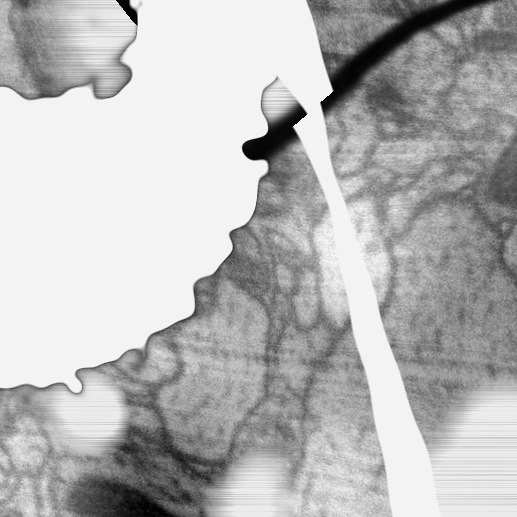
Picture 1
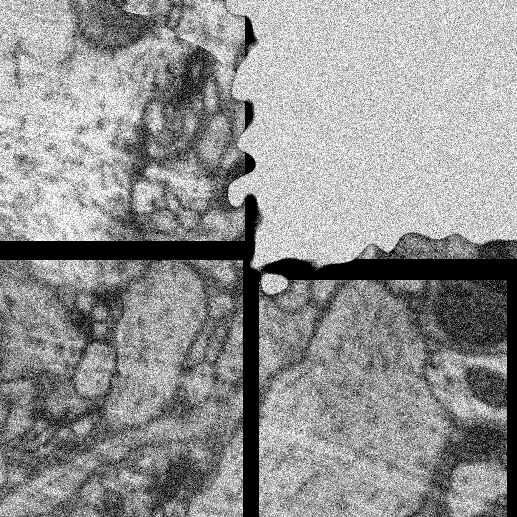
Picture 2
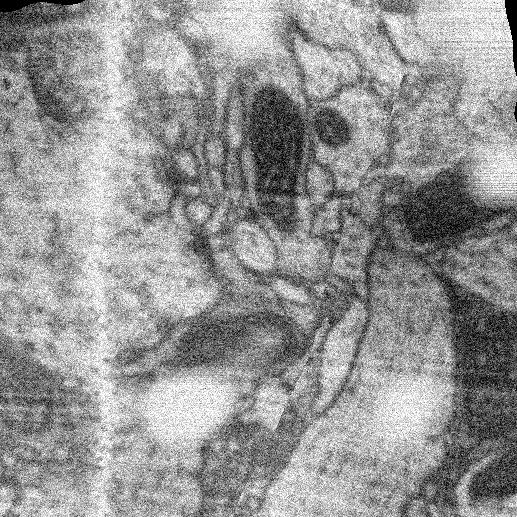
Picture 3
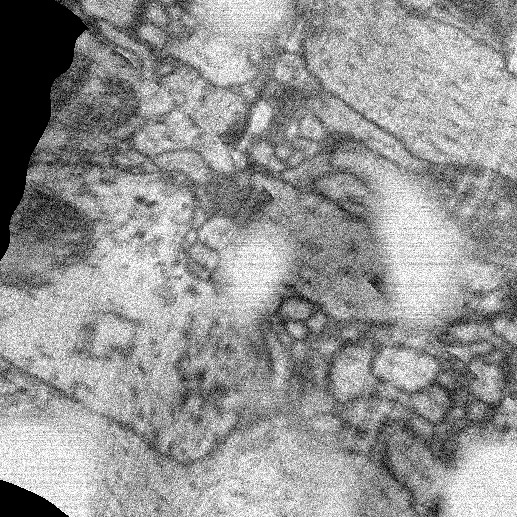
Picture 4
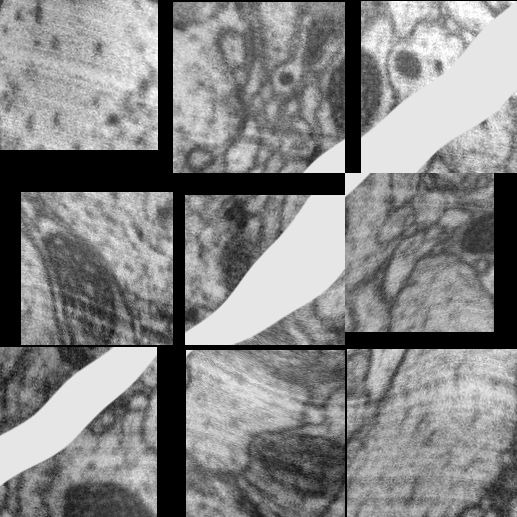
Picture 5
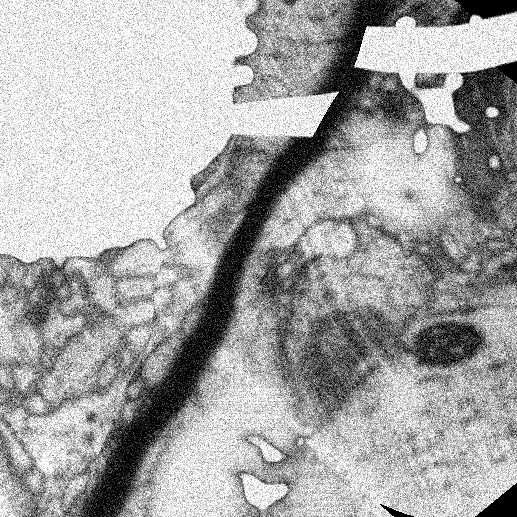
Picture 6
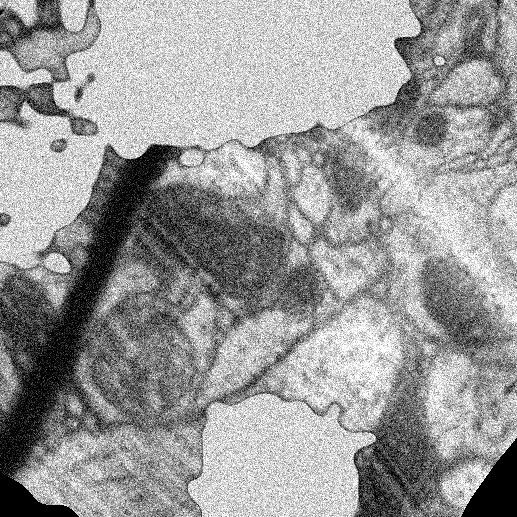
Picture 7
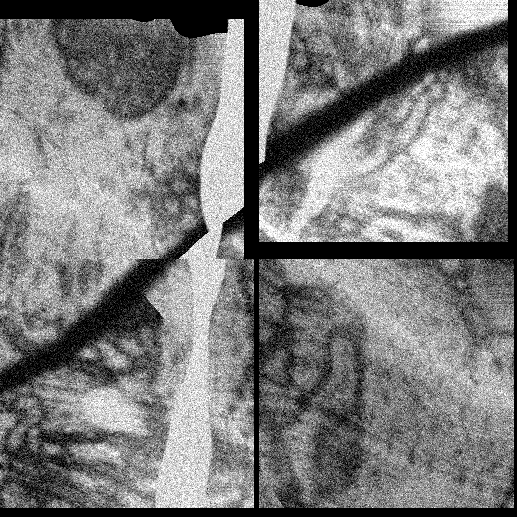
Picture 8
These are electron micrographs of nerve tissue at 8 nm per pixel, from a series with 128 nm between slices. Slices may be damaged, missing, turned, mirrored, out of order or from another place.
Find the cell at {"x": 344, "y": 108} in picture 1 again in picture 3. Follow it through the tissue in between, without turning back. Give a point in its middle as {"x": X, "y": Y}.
{"x": 319, "y": 182}

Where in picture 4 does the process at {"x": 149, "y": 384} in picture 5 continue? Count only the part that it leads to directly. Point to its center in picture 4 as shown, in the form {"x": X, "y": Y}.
{"x": 406, "y": 368}

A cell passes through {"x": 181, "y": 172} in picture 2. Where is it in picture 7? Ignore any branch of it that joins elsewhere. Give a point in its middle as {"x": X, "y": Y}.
{"x": 313, "y": 198}

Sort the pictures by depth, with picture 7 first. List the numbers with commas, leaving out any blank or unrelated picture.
7, 3, 5, 1, 6, 2, 8, 4

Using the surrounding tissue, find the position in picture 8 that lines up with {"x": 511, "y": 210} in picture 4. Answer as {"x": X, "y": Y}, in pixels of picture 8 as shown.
{"x": 348, "y": 473}

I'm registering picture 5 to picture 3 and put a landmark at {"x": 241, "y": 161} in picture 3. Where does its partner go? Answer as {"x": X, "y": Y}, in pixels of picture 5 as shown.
{"x": 311, "y": 111}

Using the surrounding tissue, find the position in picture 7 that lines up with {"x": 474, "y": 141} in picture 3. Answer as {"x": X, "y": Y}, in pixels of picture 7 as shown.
{"x": 502, "y": 238}

